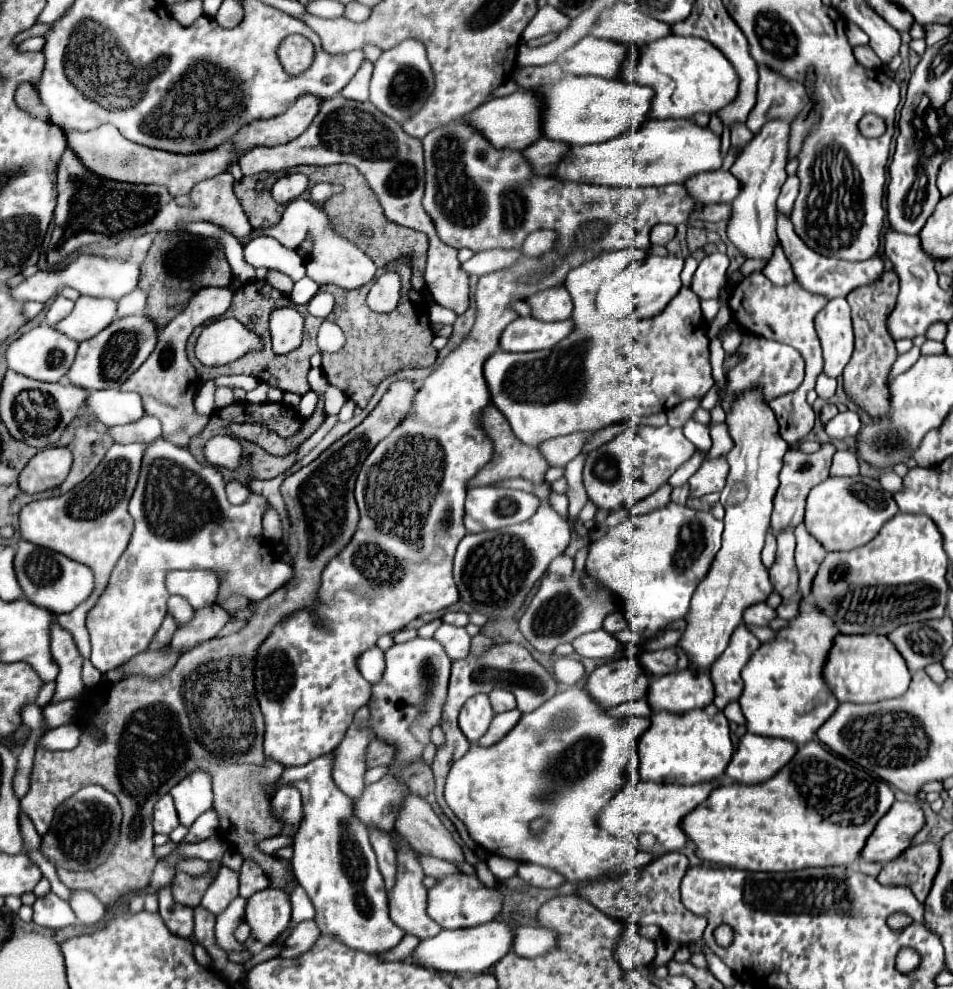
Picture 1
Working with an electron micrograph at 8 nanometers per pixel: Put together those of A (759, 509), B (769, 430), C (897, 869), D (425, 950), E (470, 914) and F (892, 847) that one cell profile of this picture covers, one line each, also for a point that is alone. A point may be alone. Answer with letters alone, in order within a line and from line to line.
A B
C
D
E
F

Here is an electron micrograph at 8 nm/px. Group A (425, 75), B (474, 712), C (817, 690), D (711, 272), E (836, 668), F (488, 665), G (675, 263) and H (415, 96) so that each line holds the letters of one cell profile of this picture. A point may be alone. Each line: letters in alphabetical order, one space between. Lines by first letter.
A H
B
C
D
E
F
G

